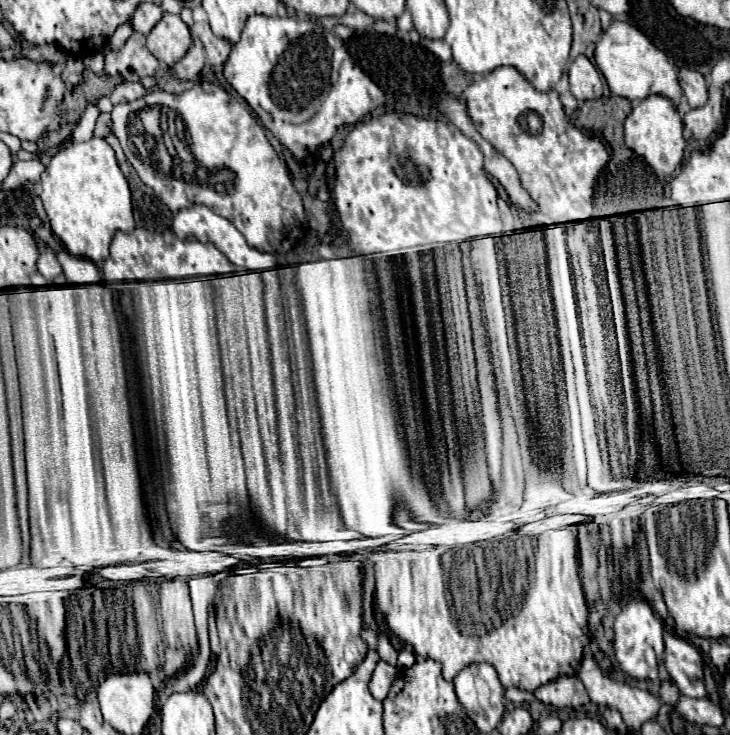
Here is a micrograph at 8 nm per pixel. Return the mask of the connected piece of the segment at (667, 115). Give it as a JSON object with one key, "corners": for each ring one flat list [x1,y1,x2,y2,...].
{"corners":[[648,95,646,99,634,103,634,109,624,123,624,137,626,145,640,157,644,157,646,163,662,175,672,175,676,171,676,167,682,163,684,149,688,145,684,139,684,121,676,105,664,95]]}

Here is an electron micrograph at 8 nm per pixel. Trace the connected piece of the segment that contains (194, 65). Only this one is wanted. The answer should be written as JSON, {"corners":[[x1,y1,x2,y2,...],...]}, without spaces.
{"corners":[[192,43,192,47,188,49,188,53,180,59,180,63,174,65,174,75,178,79,184,79,184,81,194,81,198,79,202,67,206,63,206,51,204,51,204,45,202,43]]}

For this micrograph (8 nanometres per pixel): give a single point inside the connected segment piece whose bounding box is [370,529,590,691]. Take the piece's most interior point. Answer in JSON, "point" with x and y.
{"point":[546,640]}

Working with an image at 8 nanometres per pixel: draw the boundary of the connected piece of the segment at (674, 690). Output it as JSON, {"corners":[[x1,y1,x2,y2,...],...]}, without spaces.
{"corners":[[666,679,666,681,660,683,660,699,662,699,664,703,668,703,668,705,676,705,676,703,678,703,678,699,680,699,680,689,676,687,674,681]]}

